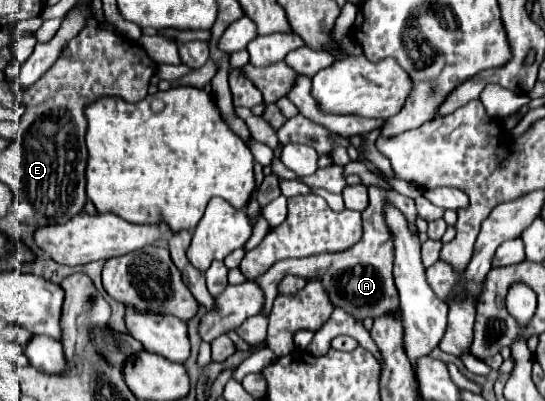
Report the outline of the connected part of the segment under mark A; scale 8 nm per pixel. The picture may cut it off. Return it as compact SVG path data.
M370 185L368 195L370 195L370 205L362 213L364 235L354 247L350 247L346 251L340 251L340 253L322 253L322 255L304 257L304 259L284 259L284 261L274 263L274 267L270 267L264 275L258 277L258 285L262 289L266 289L264 313L270 313L270 307L274 303L274 295L278 295L278 283L286 275L298 275L298 277L304 277L306 281L318 279L322 283L322 287L326 289L326 293L330 297L330 303L338 309L344 309L356 321L364 321L366 317L378 319L378 317L384 317L384 315L394 315L394 317L400 315L398 289L394 285L394 275L392 275L394 235L392 235L390 227L386 225L386 215L384 213L386 213L388 205L396 207L406 217L410 231L414 235L418 235L418 229L416 229L418 211L414 207L414 199L404 197L394 189Z

